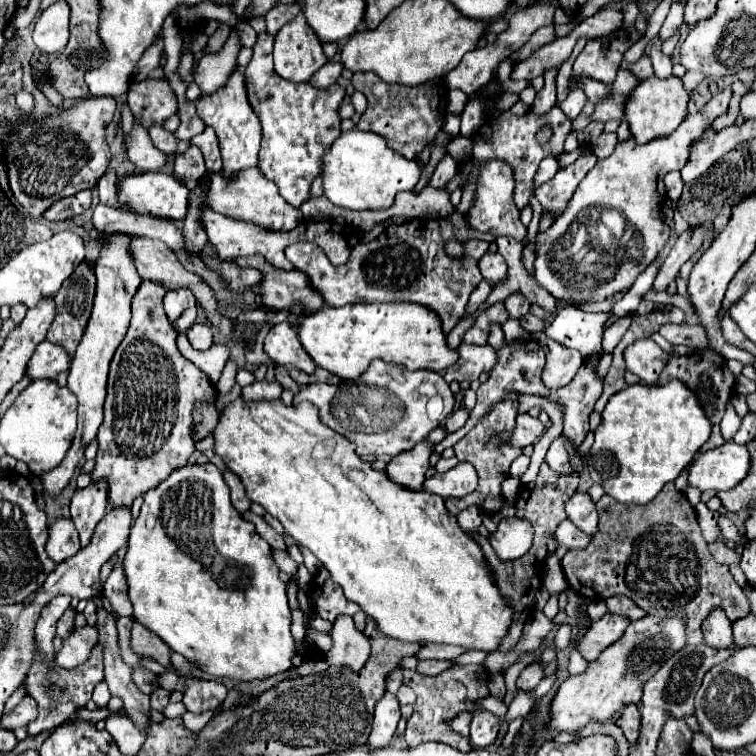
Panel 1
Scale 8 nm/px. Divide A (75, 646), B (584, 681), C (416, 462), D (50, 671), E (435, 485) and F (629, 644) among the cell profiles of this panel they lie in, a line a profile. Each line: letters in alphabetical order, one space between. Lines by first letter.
A
B F
C
D
E

